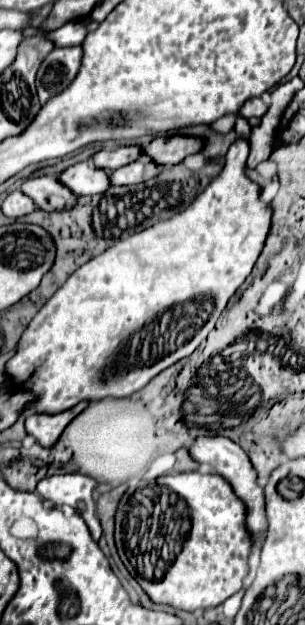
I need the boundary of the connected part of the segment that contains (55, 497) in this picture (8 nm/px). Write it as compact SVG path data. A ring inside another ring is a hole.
M64 474L64 476L48 476L38 482L36 492L58 506L66 504L80 512L84 522L90 528L94 540L100 540L102 526L96 516L96 502L92 498L96 480L84 474Z

